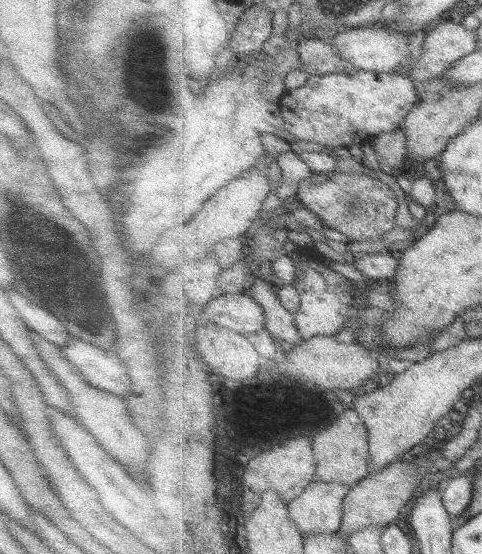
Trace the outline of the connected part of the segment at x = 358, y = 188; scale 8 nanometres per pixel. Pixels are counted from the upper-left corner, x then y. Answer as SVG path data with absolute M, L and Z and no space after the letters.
M338 170L323 182L306 179L300 184L296 198L304 202L307 209L315 211L326 226L345 234L348 244L357 245L363 251L396 227L394 222L401 206L395 192L368 171L357 174L355 171L343 173L343 170Z

